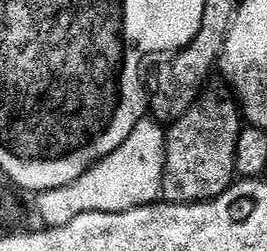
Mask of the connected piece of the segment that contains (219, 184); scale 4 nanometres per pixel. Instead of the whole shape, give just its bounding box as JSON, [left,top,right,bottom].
[161,87,243,205]

